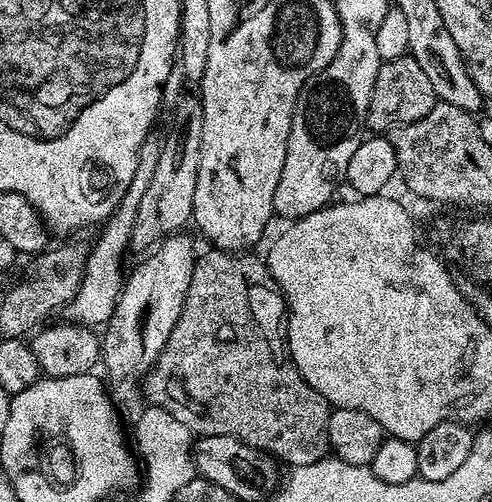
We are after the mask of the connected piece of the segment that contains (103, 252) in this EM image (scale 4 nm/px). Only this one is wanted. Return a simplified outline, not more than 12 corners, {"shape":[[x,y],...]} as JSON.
{"shape":[[149,135],[129,188],[89,247],[63,321],[107,325],[143,193],[161,158]]}

